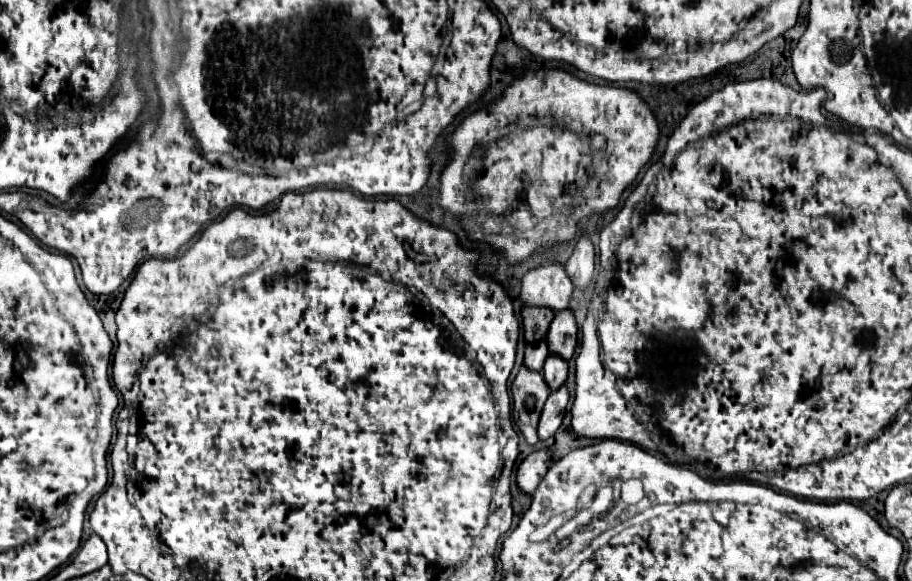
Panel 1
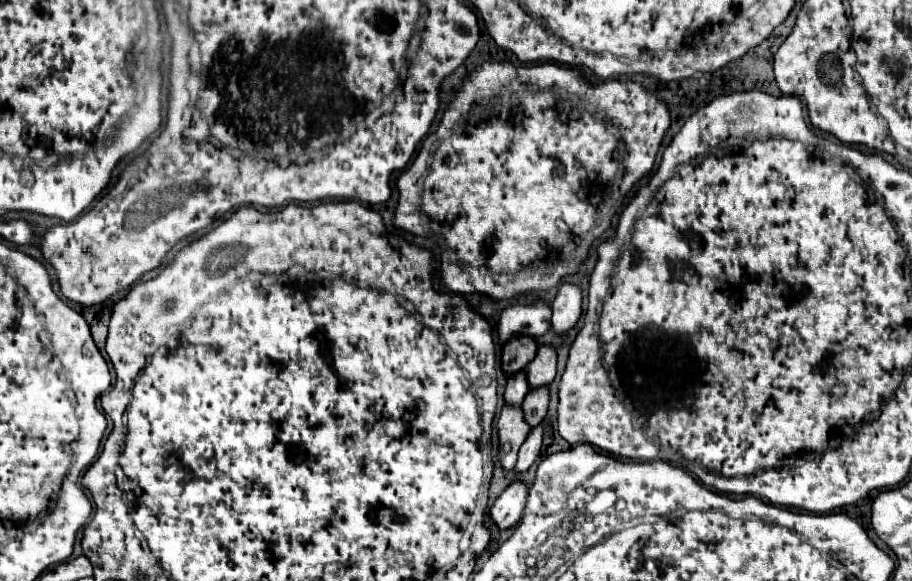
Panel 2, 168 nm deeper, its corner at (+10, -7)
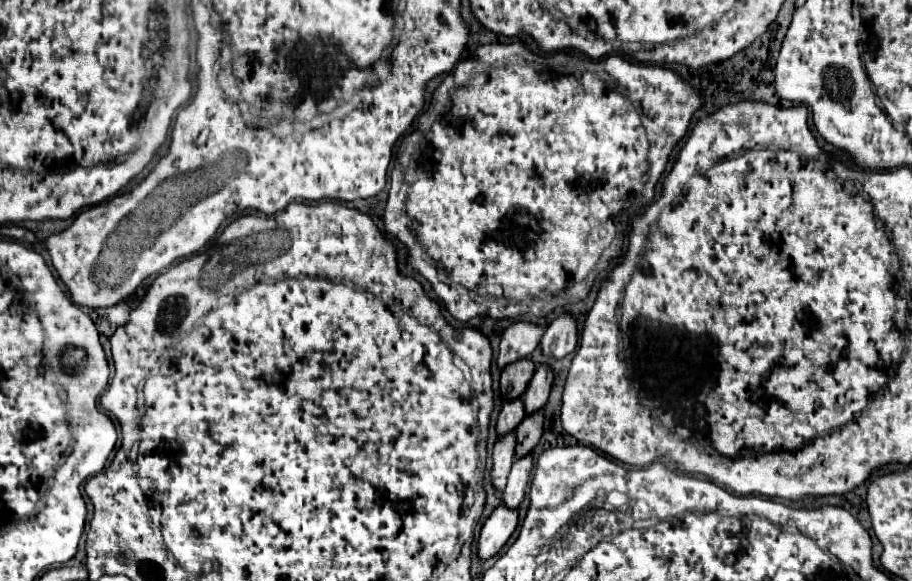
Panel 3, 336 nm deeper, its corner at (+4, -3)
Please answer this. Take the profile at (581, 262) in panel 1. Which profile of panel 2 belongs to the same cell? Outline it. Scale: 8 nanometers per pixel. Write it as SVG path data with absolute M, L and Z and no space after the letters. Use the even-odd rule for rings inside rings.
M563 282L559 286L559 292L551 304L551 308L553 308L551 328L557 334L565 334L577 324L577 320L581 316L581 300L583 300L581 288L577 284Z

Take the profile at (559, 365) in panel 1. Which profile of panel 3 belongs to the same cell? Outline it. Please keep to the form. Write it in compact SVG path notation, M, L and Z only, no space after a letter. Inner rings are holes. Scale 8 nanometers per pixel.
M543 410L523 418L523 422L517 426L515 434L517 434L515 458L531 454L531 450L537 446L541 434L543 434Z

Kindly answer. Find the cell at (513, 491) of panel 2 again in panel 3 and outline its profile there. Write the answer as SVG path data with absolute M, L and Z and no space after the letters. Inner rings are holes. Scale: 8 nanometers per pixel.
M501 504L493 510L493 514L487 518L487 522L481 528L481 536L477 542L477 560L479 564L485 564L491 556L499 554L499 550L507 544L511 538L515 526L517 526L519 512L517 510L505 510Z

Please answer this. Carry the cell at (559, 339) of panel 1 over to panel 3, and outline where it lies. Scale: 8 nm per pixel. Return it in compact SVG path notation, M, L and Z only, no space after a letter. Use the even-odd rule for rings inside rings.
M539 366L535 370L535 374L533 374L525 394L523 394L523 398L521 398L527 416L535 414L537 410L541 410L547 404L551 384L553 384L553 372L551 372L551 368L549 366Z

